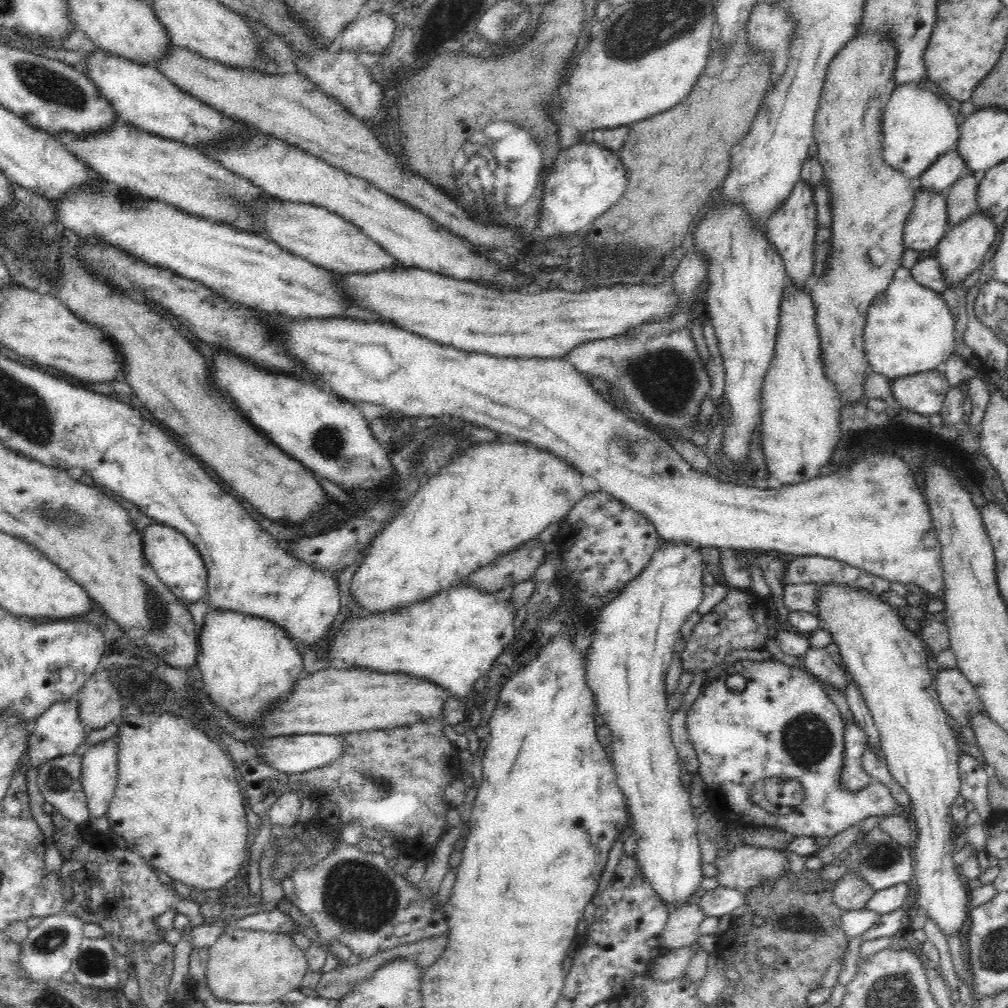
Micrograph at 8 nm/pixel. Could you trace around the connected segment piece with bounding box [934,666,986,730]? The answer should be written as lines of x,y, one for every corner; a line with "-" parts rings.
957,666
952,669
940,668
934,680
934,689
940,704
956,720
960,730
965,726
971,727
972,715
986,713
974,685

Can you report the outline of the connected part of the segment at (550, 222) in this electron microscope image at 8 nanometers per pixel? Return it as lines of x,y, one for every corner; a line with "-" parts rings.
582,140
570,148
557,154
552,172
542,180
542,204
540,204
540,218
538,218
537,235
544,238
562,236
570,239
573,235
584,234
590,224
602,216
608,208
612,208
624,192
626,186
626,167
618,159
615,152
601,148
594,141

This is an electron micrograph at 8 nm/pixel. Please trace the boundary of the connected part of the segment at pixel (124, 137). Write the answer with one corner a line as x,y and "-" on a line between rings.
118,119
112,126
88,136
58,132
52,137
86,167
126,193
162,200
188,214
209,218
214,222
227,222
236,229
250,233
255,233
252,211
242,209
238,202
250,204
256,198
269,198
248,179
220,167
218,161
206,157
201,150
177,140
140,131
136,126

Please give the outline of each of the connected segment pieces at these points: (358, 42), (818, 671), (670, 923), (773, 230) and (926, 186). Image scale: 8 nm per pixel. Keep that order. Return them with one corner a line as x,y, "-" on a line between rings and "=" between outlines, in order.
376,12
364,18
354,19
340,38
340,51
354,53
382,54
394,36
394,19
=
808,646
804,654
805,668
809,672
819,680
824,680
826,684
844,691
849,680
844,676
842,668
834,663
832,655
826,651
826,648
=
700,904
678,906
676,910
669,912
663,930
663,939
667,948
696,945
698,937
701,936
699,926
707,916
700,909
=
798,181
788,198
764,222
766,239
778,251
784,263
790,284
808,288
815,276
814,241
817,231
817,210
812,187
806,181
=
954,149
946,152
922,172
915,181
915,187
922,191
940,191
952,186
960,177
968,172
964,159
958,157

